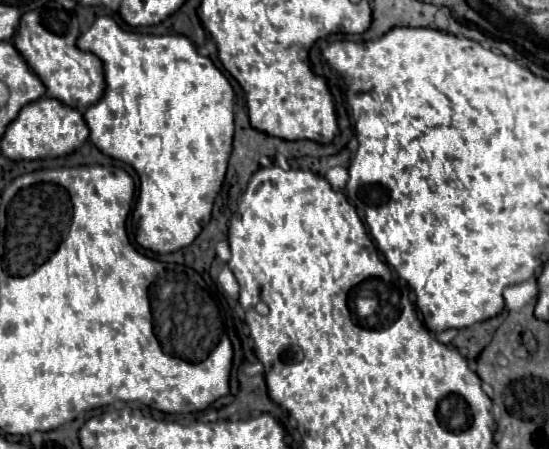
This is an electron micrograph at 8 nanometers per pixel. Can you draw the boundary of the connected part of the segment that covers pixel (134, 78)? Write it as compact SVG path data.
M99 17L91 29L79 37L77 47L95 53L105 67L105 97L91 105L85 113L85 121L91 129L91 141L105 155L129 163L141 181L139 199L133 211L137 223L137 243L155 253L173 253L187 247L209 223L213 201L225 179L233 143L235 99L229 79L209 57L199 55L195 45L185 35L133 33L125 31L111 17Z

